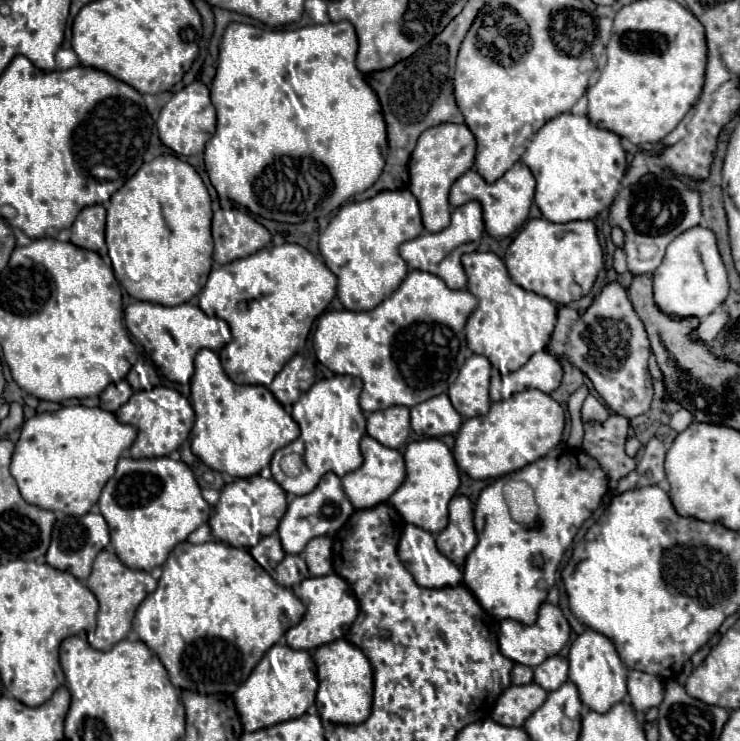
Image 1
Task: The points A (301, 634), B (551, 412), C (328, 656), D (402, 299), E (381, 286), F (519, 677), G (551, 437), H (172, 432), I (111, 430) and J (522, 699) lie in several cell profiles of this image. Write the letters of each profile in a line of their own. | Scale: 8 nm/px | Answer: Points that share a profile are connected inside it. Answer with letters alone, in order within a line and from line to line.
A
B G
C
D
E
F
H
I
J

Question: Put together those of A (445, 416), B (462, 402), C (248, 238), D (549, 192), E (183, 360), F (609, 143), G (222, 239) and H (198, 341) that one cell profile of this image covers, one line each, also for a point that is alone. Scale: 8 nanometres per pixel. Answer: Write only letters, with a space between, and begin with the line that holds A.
A
B
C G
D F
E H

